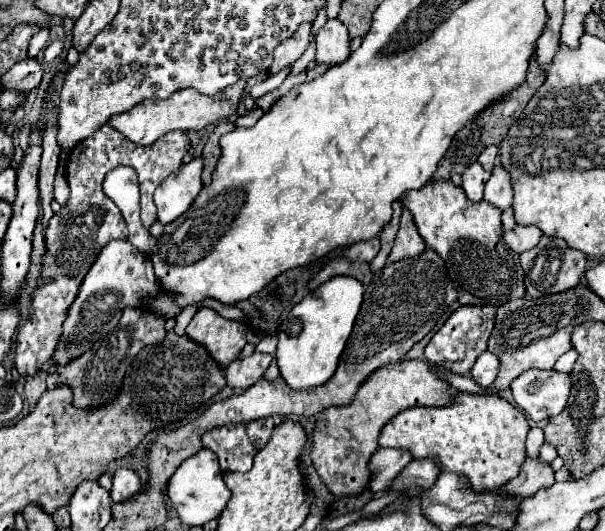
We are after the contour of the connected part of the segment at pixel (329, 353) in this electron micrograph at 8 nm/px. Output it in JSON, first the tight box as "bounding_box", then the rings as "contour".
{"bounding_box":[276,276,364,388],"contour":[[[334,276],[320,284],[314,292],[306,294],[298,302],[288,318],[278,326],[278,350],[276,362],[282,378],[290,388],[314,388],[332,378],[338,366],[338,358],[352,332],[354,320],[360,312],[364,286],[350,276]]]}

